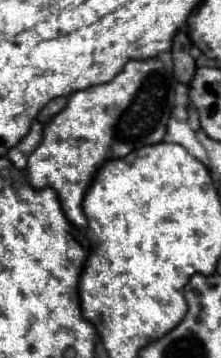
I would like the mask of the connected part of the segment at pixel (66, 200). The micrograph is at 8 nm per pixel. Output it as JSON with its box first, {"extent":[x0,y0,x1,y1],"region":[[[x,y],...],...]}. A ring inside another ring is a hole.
{"extent":[27,58,175,228],"region":[[[159,58],[129,60],[125,64],[125,68],[111,82],[91,86],[87,90],[79,90],[79,92],[71,94],[67,106],[45,126],[41,144],[29,156],[29,164],[27,164],[29,184],[35,190],[41,190],[45,186],[53,188],[59,196],[59,202],[61,202],[61,208],[63,208],[67,220],[75,228],[87,228],[87,218],[83,216],[81,202],[83,202],[85,190],[89,188],[99,164],[103,164],[103,160],[109,160],[109,158],[127,156],[127,152],[133,152],[135,148],[161,142],[165,138],[167,120],[171,116],[173,96],[175,96],[173,80]]]}

